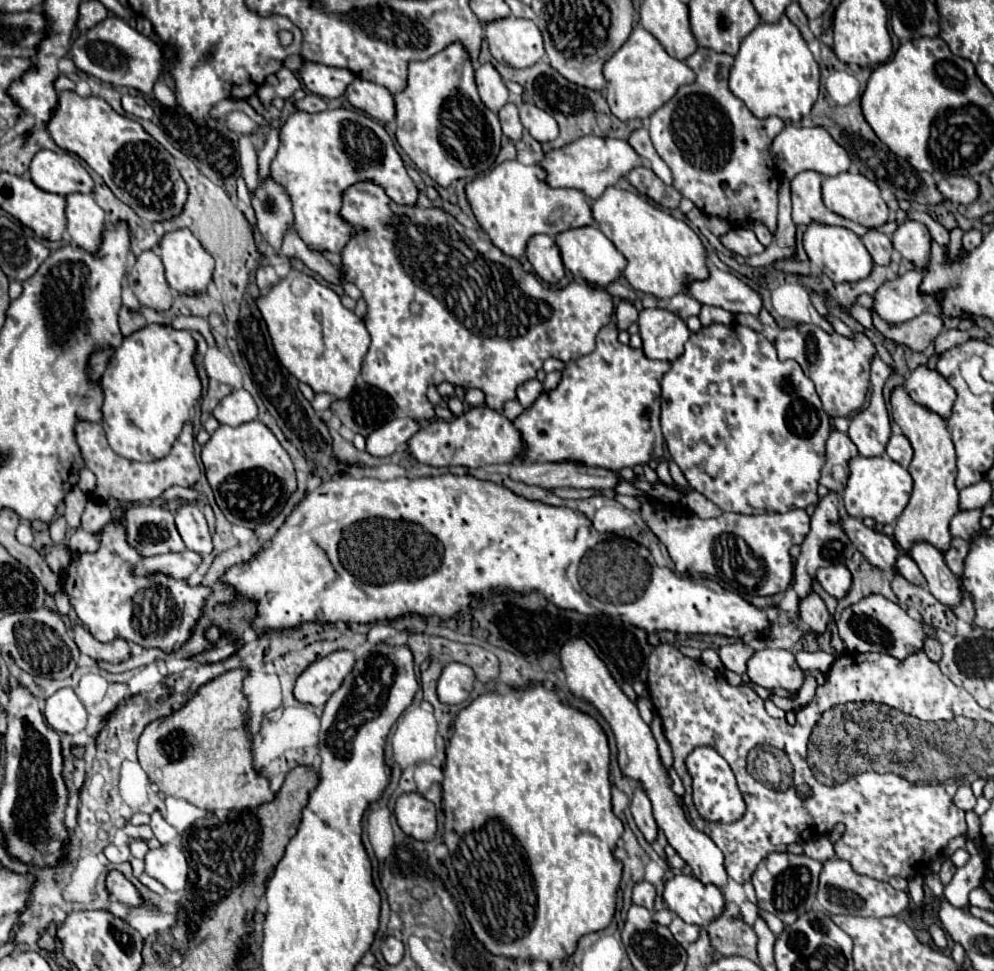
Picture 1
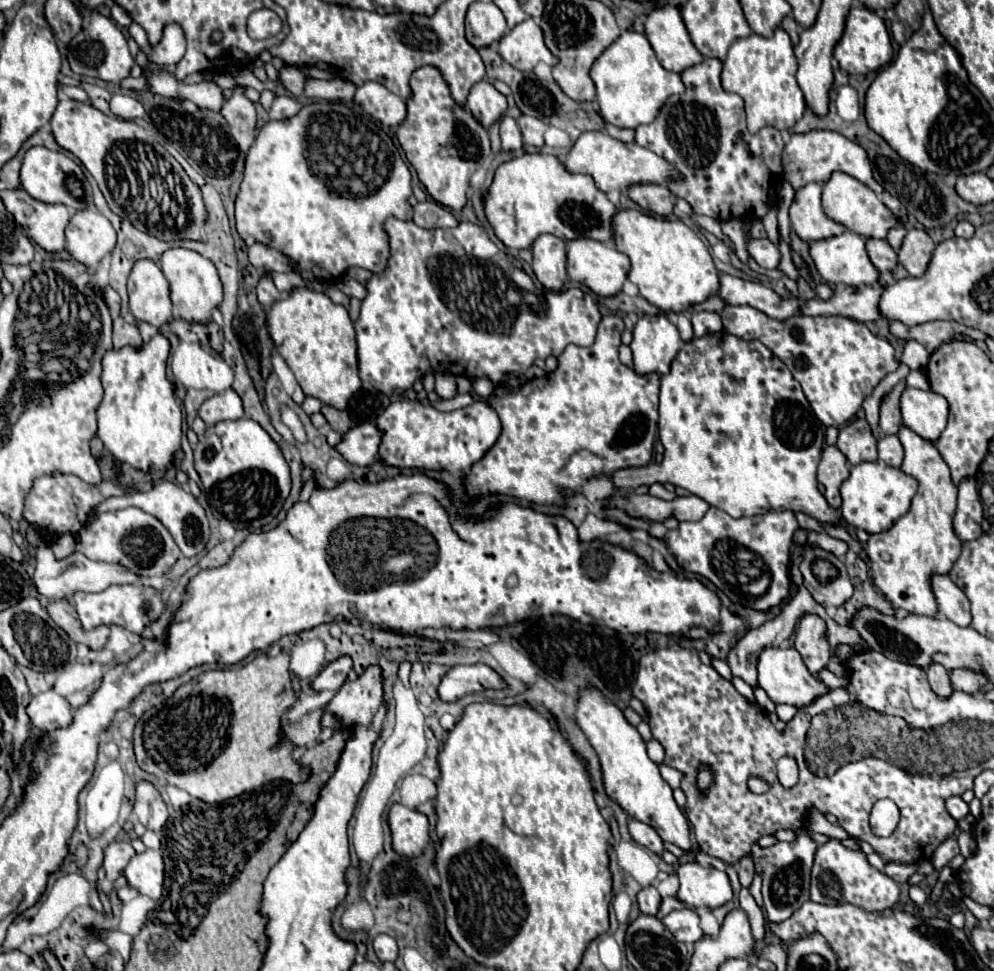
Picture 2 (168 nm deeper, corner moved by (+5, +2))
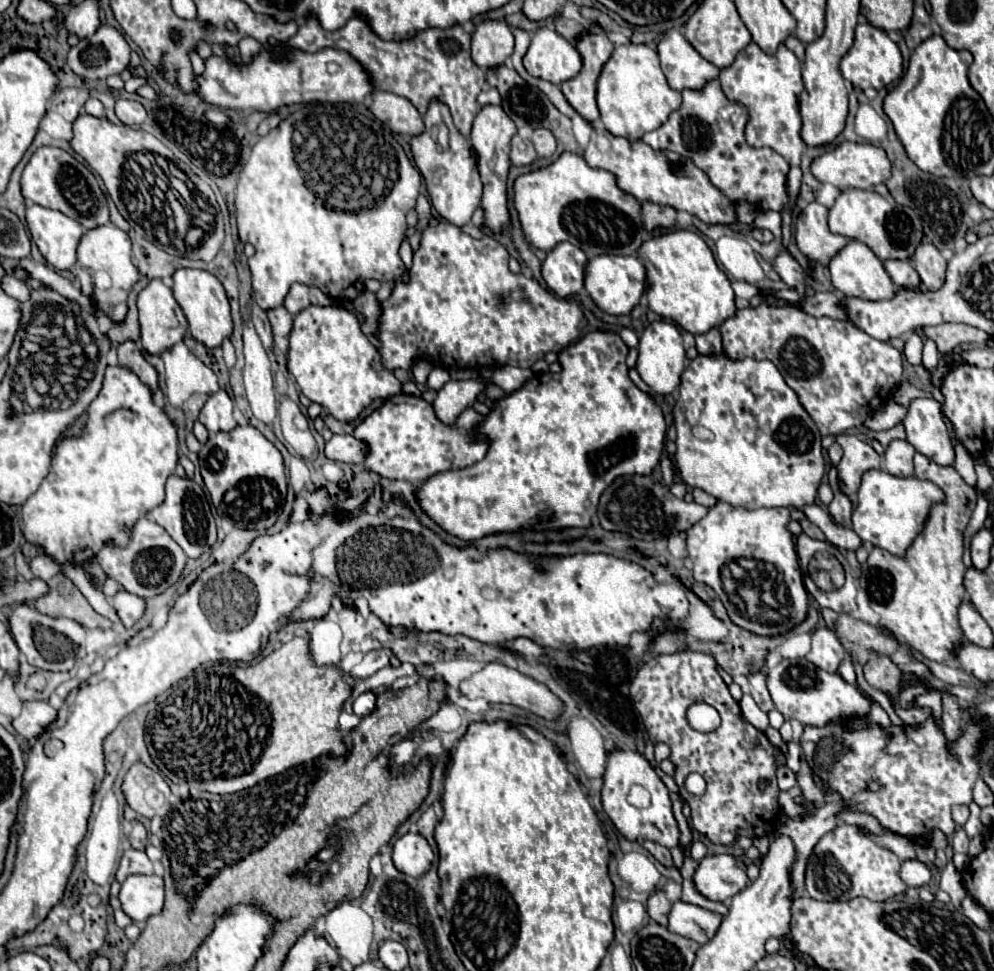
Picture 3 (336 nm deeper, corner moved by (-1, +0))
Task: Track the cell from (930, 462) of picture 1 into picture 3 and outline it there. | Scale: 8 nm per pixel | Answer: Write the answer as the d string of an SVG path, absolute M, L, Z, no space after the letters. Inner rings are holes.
M916 452L916 456L914 456L914 476L920 480L934 482L944 492L944 500L938 504L932 504L930 516L926 520L926 528L922 528L922 532L918 532L918 536L912 540L910 548L906 550L906 556L902 556L902 558L890 556L890 552L882 552L882 548L872 548L866 564L862 564L860 588L866 590L866 594L870 598L870 608L880 616L880 624L888 632L892 632L896 638L904 638L912 650L920 652L928 660L952 662L954 648L964 638L964 634L958 626L958 606L966 598L966 590L962 584L962 578L966 572L966 566L962 562L964 530L966 530L972 510L976 506L976 490L970 488L952 466L934 464L934 460L930 460L928 456L922 456L920 452Z

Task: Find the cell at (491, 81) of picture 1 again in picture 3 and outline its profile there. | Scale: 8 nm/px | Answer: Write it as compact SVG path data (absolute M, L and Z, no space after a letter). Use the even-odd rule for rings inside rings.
M486 104L480 106L480 112L472 124L472 134L470 142L474 146L474 152L478 156L478 166L480 166L480 176L484 182L484 198L482 198L482 208L486 212L486 224L494 232L502 232L508 226L508 208L506 208L506 176L510 168L510 138L516 134L516 124L506 116L506 110L502 106Z

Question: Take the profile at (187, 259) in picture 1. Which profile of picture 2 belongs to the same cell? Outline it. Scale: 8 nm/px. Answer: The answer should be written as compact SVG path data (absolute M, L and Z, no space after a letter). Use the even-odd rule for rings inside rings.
M174 248L164 254L164 258L160 260L160 268L170 282L176 318L196 324L208 324L212 318L212 310L218 308L222 302L222 284L216 266L212 266L212 262L208 262L208 258L200 256L198 252L186 248Z

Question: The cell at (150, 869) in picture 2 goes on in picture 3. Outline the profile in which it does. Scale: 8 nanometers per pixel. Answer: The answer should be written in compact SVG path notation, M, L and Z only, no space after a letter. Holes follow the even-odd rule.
M132 874L122 882L122 910L136 922L148 920L162 910L164 880L158 874Z

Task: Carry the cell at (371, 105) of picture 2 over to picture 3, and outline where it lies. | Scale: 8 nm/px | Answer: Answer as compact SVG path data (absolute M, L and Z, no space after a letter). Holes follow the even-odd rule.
M374 90L370 94L370 112L378 120L382 120L392 132L408 136L424 132L424 122L418 110L398 94L386 90Z

